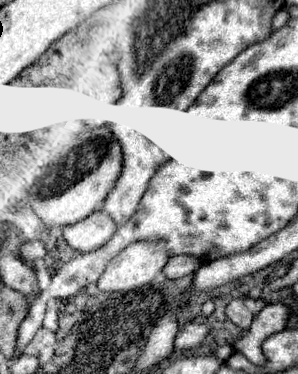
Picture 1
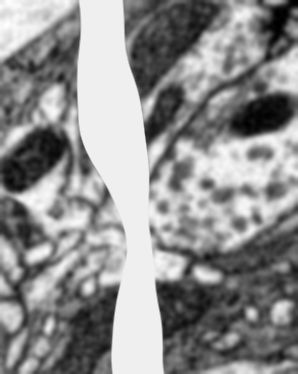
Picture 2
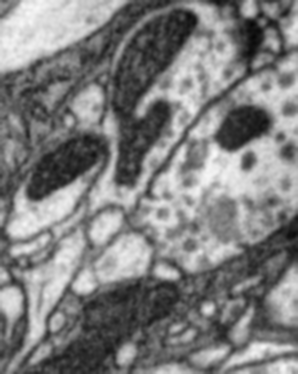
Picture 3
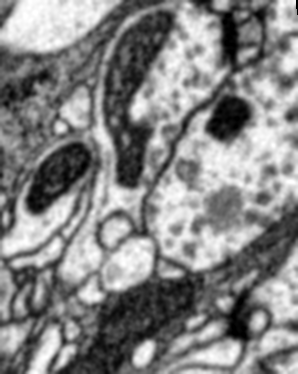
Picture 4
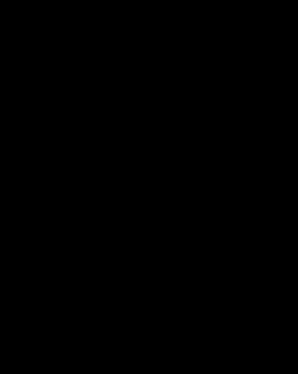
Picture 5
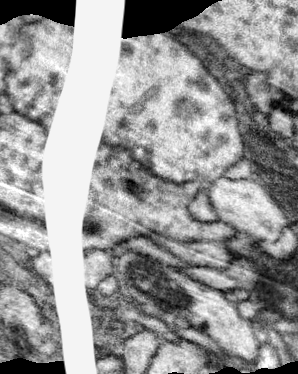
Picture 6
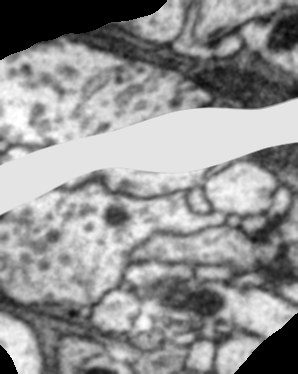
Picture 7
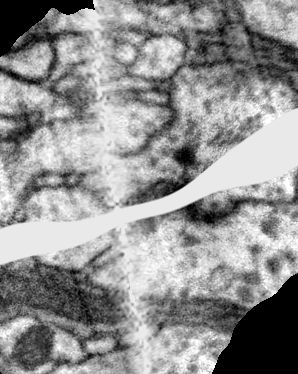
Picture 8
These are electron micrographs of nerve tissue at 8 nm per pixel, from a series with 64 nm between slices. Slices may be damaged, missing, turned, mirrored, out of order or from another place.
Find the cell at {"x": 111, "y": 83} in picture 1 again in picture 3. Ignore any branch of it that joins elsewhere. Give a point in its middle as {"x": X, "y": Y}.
{"x": 88, "y": 105}

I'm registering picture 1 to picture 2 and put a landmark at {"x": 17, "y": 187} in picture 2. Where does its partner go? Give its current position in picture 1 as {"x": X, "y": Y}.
{"x": 42, "y": 200}

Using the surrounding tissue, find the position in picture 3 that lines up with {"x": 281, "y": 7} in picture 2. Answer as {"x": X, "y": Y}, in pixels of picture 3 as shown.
{"x": 265, "y": 17}

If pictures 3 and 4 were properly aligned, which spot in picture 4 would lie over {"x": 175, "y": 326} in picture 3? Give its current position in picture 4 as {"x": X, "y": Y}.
{"x": 188, "y": 323}

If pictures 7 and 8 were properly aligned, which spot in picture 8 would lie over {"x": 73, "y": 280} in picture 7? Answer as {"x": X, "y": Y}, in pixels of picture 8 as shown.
{"x": 207, "y": 81}

